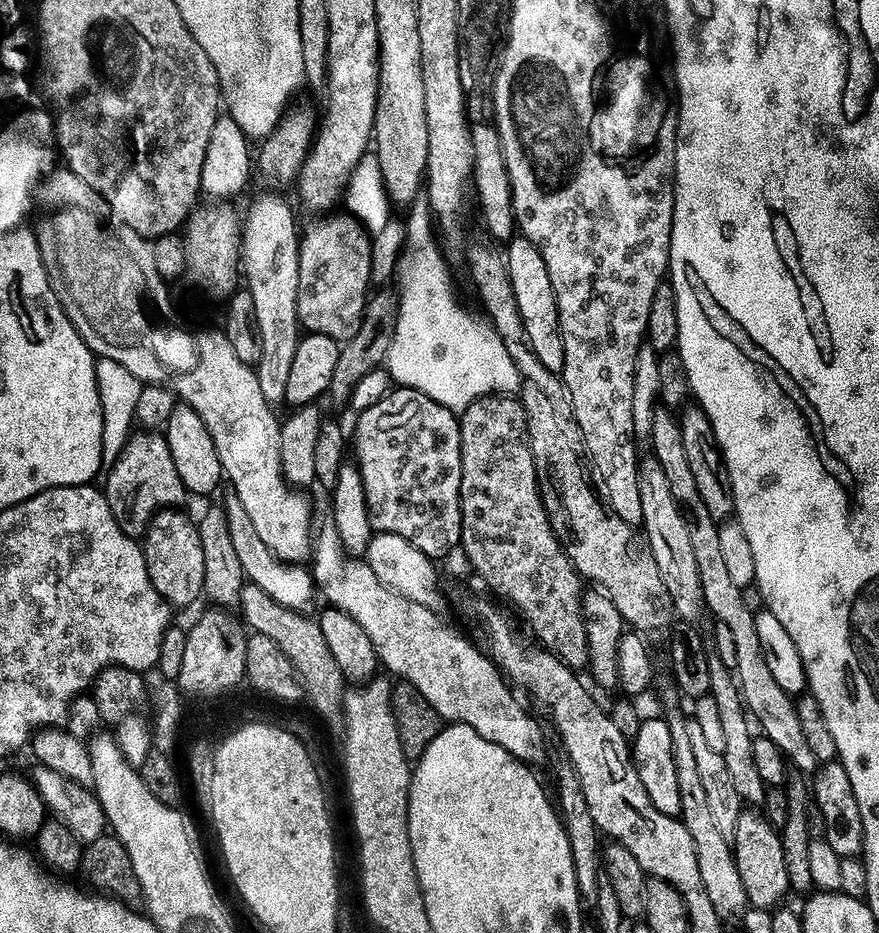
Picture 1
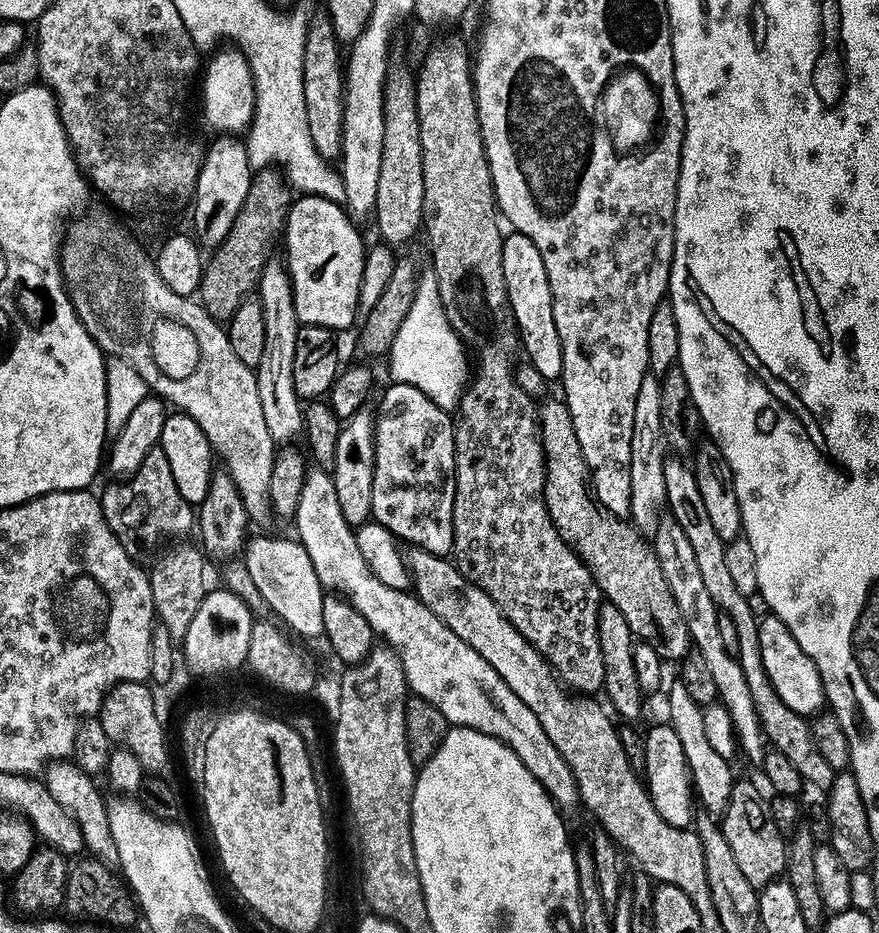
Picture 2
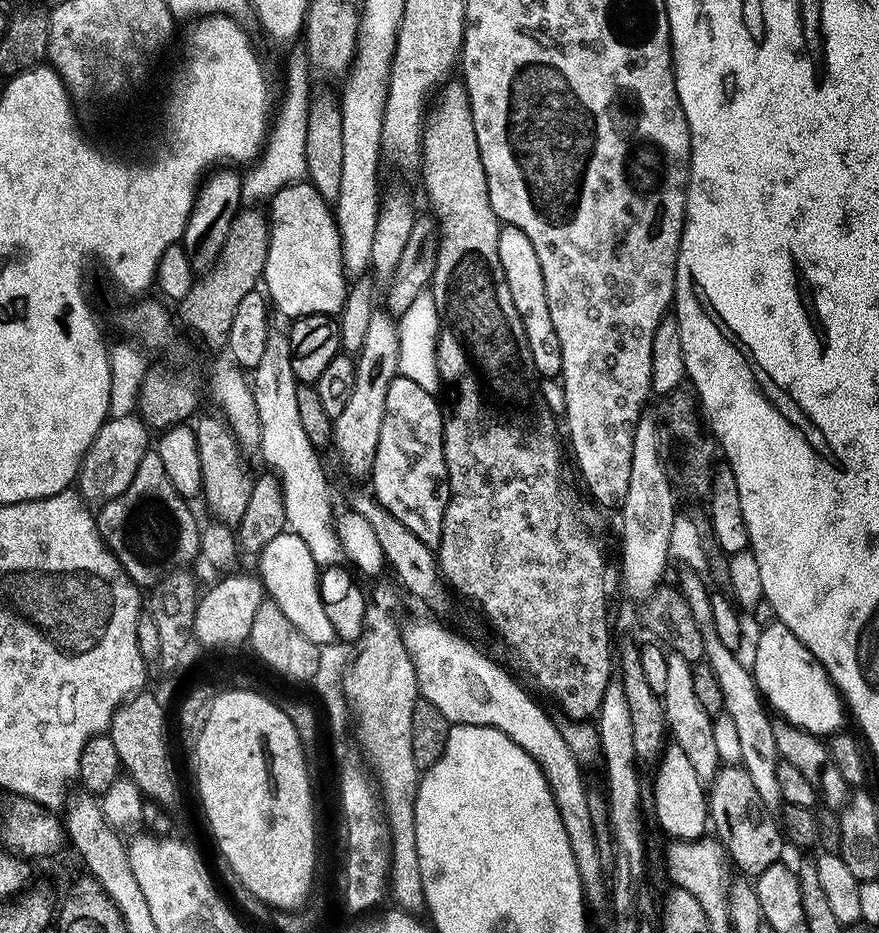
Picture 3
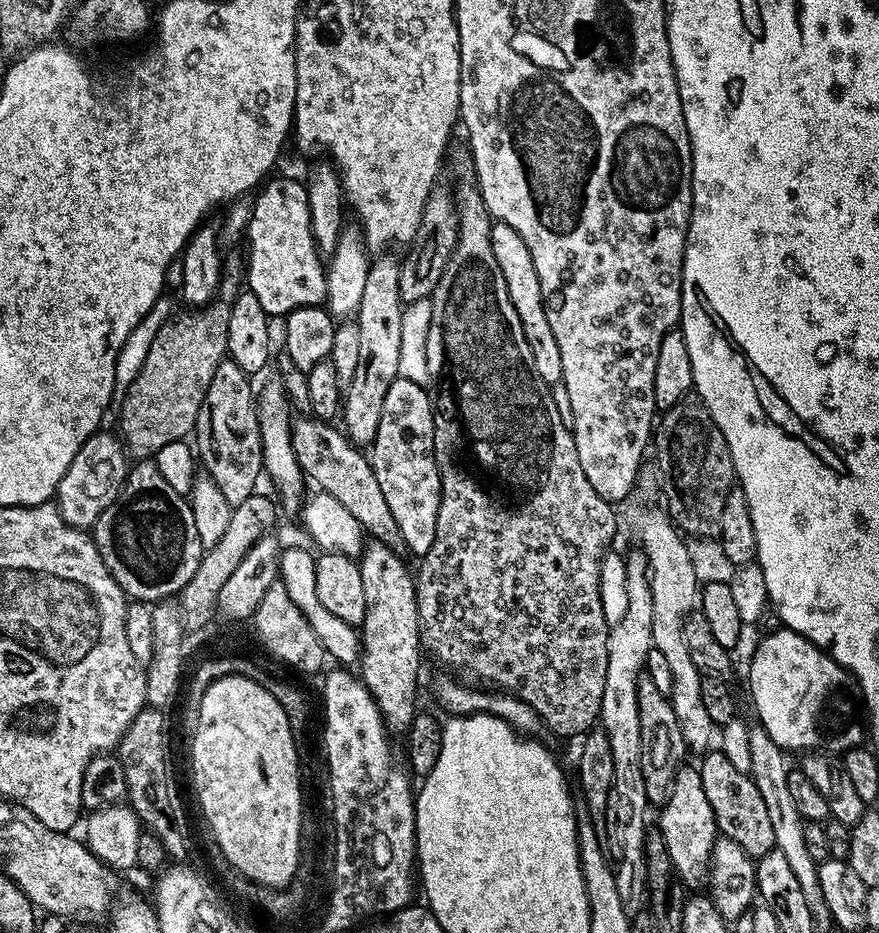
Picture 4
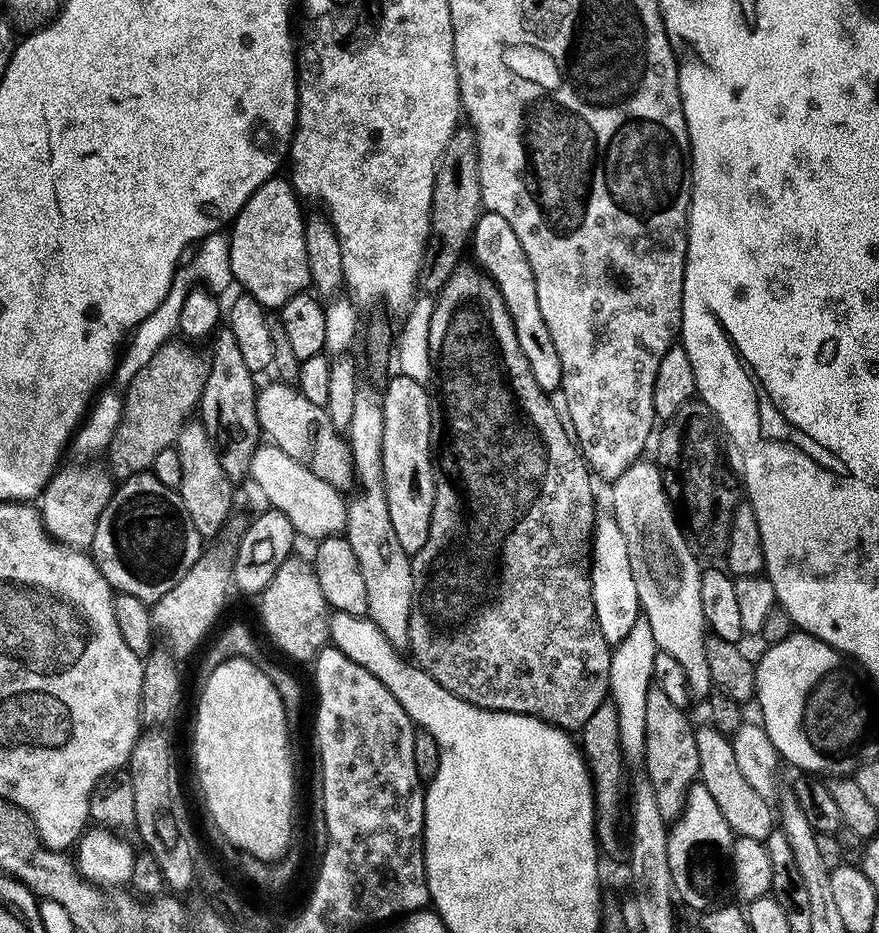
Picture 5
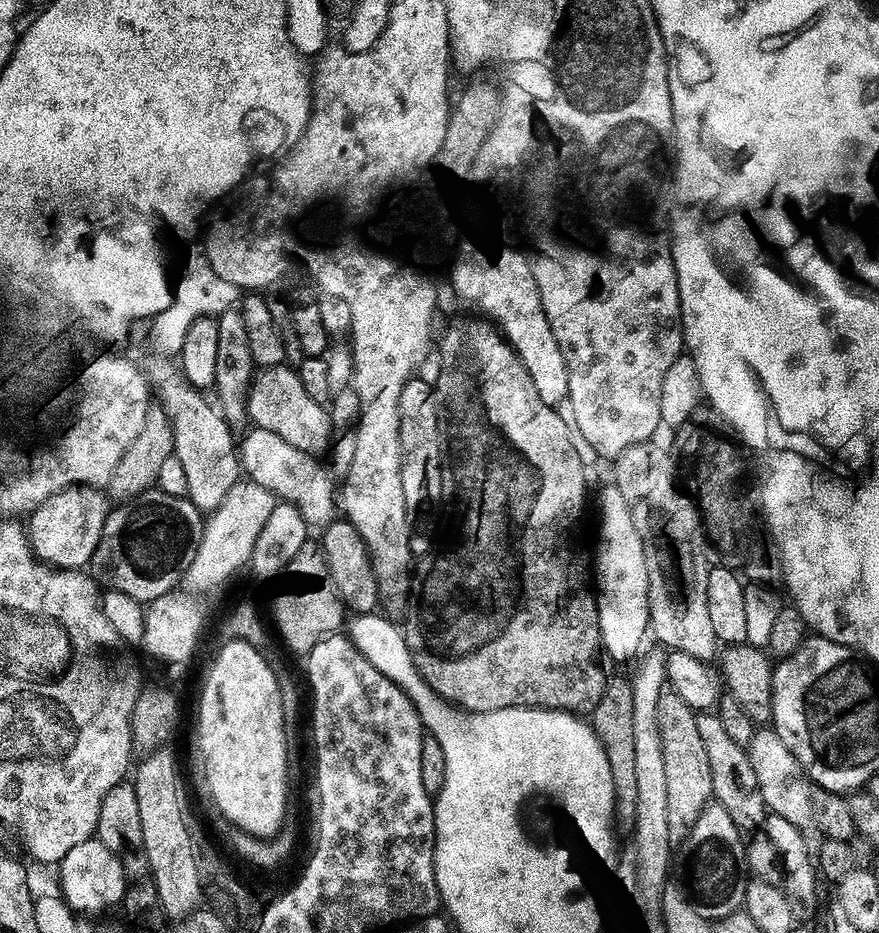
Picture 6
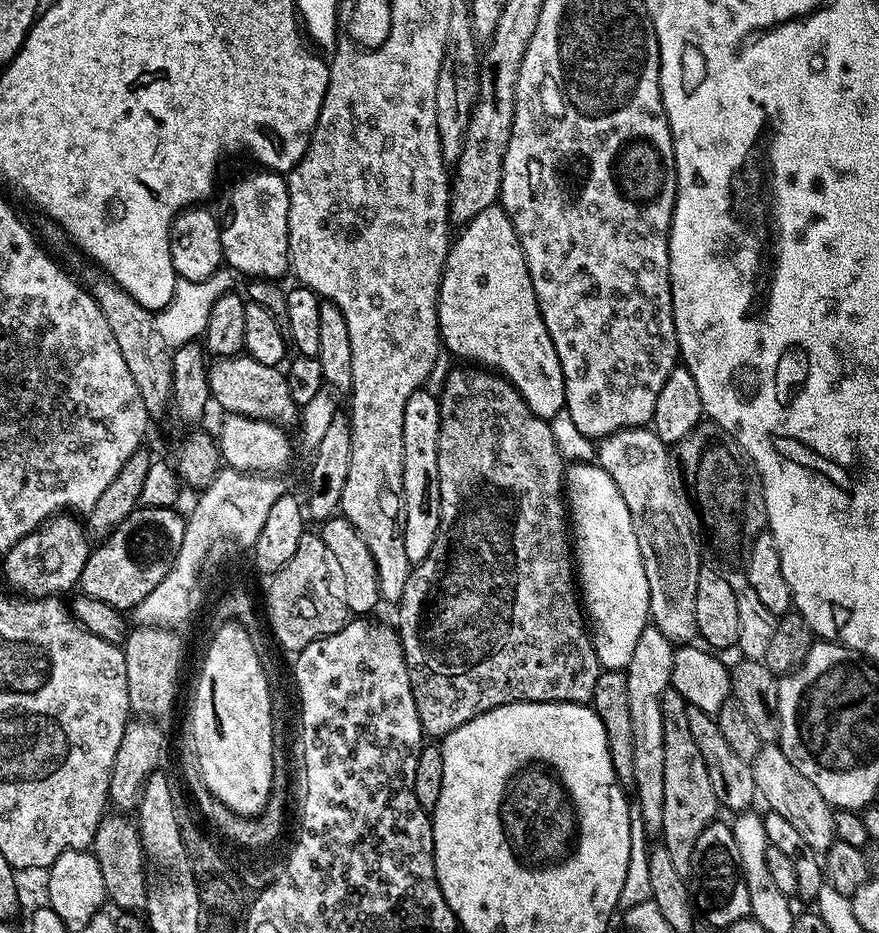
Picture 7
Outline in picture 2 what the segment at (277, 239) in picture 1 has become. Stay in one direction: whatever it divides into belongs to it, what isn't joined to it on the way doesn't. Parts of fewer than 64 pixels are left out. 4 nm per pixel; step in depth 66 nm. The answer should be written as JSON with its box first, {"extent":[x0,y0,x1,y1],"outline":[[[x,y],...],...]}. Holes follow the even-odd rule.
{"extent":[254,259,302,442],"outline":[[[269,259],[260,274],[258,295],[266,322],[266,347],[262,349],[262,362],[254,365],[254,371],[258,382],[258,398],[262,398],[262,414],[266,417],[266,430],[270,430],[274,441],[288,442],[302,428],[302,400],[294,390],[293,379],[298,321],[292,305],[292,285],[288,282],[287,271],[277,260]]]}

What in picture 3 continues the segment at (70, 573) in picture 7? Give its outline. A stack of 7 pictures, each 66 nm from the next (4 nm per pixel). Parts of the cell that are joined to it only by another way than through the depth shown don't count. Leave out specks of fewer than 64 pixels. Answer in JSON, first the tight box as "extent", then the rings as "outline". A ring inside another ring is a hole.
{"extent":[76,413,150,504],"outline":[[[130,413],[122,418],[106,420],[83,456],[77,476],[76,488],[85,501],[101,504],[125,492],[138,466],[143,464],[150,450],[150,430],[139,415]]]}

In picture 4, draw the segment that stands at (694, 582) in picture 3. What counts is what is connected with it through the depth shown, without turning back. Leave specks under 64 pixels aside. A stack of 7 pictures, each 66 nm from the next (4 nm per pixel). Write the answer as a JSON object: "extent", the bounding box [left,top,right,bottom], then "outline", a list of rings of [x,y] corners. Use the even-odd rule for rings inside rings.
{"extent":[749,726,827,917],"outline":[[[759,726],[749,727],[750,734],[750,773],[752,781],[758,786],[758,794],[766,801],[766,810],[770,814],[770,822],[774,825],[774,842],[778,850],[788,861],[788,865],[794,870],[798,882],[802,886],[802,894],[806,898],[806,906],[810,906],[812,915],[821,917],[827,913],[826,898],[822,896],[822,885],[818,882],[818,863],[810,856],[806,837],[803,833],[805,820],[798,814],[798,806],[794,806],[794,798],[790,795],[790,782],[788,773],[790,765],[786,757],[785,749],[780,748],[770,734]]]}

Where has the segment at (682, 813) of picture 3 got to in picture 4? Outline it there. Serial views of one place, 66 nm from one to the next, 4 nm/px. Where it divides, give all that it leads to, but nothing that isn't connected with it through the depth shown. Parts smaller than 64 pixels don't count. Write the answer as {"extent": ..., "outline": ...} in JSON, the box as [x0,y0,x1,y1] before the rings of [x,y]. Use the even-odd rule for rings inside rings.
{"extent":[659,766,718,890],"outline":[[[681,766],[676,771],[674,786],[670,798],[659,809],[659,826],[665,839],[666,850],[672,859],[677,877],[685,889],[696,890],[708,875],[712,848],[716,845],[718,833],[714,810],[710,810],[710,801],[706,799],[706,790],[702,790],[702,778],[699,767]]]}

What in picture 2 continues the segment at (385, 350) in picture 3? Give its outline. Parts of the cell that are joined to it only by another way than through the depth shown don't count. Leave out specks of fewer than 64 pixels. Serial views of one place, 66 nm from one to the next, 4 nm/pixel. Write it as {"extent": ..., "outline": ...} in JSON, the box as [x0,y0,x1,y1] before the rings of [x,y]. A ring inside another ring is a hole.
{"extent":[330,406,376,526],"outline":[[[368,406],[357,408],[354,414],[343,417],[338,442],[334,445],[334,462],[330,475],[334,482],[334,494],[338,494],[338,506],[342,506],[342,518],[353,526],[369,523],[374,498],[374,462],[376,461],[376,413]]]}

